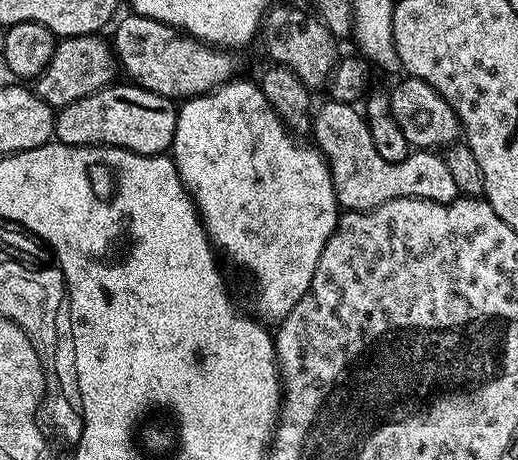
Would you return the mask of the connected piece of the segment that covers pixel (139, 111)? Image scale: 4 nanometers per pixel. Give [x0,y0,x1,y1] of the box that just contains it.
[55,83,178,155]

